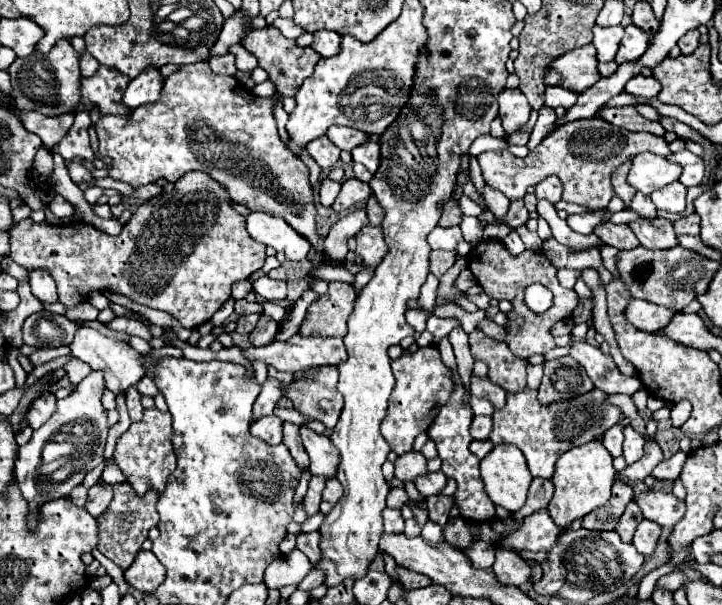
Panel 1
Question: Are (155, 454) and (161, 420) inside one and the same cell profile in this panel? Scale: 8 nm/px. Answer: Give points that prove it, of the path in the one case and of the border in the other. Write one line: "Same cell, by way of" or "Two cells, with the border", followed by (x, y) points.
Same cell, by way of (157, 455)

